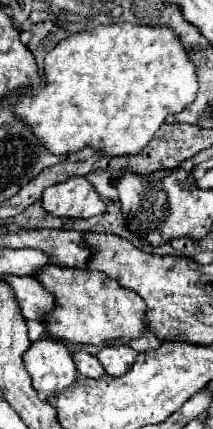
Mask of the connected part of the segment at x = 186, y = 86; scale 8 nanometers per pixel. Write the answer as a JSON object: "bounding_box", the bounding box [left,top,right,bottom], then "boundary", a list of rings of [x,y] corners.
{"bounding_box":[17,22,197,156],"boundary":[[[119,22],[119,24],[107,24],[107,26],[95,26],[91,30],[85,32],[77,32],[71,34],[69,38],[57,42],[57,46],[45,56],[45,84],[33,92],[33,96],[21,96],[19,104],[17,104],[17,114],[21,116],[21,120],[25,120],[33,132],[37,132],[37,138],[47,146],[49,152],[53,154],[71,154],[77,152],[85,146],[91,146],[95,150],[101,150],[105,156],[119,156],[119,154],[139,154],[147,142],[153,138],[153,134],[159,130],[159,126],[165,122],[165,118],[169,114],[177,114],[183,108],[187,108],[197,94],[197,74],[195,74],[195,66],[189,60],[187,50],[183,48],[179,36],[167,28],[167,26],[139,26],[139,24],[131,24],[131,22]]]}

